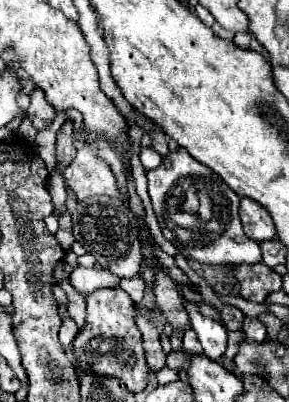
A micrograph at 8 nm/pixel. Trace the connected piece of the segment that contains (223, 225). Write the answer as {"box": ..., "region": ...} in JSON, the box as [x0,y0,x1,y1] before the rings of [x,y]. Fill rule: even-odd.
{"box":[148,149,262,265],"region":[[[178,149],[164,157],[162,165],[148,171],[148,193],[152,197],[152,205],[156,217],[160,221],[164,237],[182,253],[198,263],[214,263],[214,265],[240,265],[240,263],[262,263],[262,253],[256,241],[246,237],[242,231],[242,223],[238,217],[238,195],[212,171],[202,163],[194,161],[186,149]],[[188,191],[204,191],[210,195],[214,203],[214,217],[206,223],[182,213],[186,193]]]}

